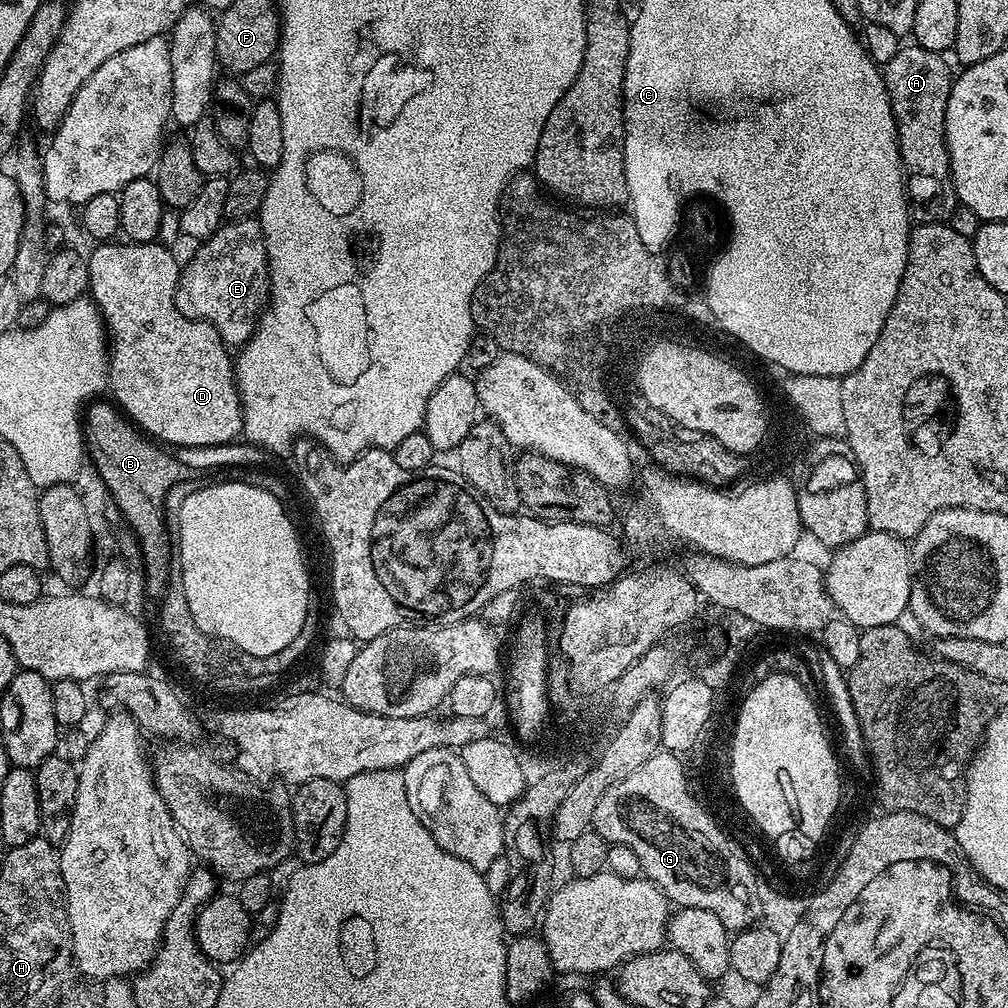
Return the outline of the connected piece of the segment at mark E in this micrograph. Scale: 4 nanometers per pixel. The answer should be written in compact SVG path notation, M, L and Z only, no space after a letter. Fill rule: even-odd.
M249 218L225 222L221 224L216 233L197 248L200 249L193 254L192 261L183 265L180 283L176 286L176 309L186 318L204 320L212 324L225 344L243 346L255 332L260 314L270 299L268 255L264 245L264 235L260 229L260 221L256 218Z

